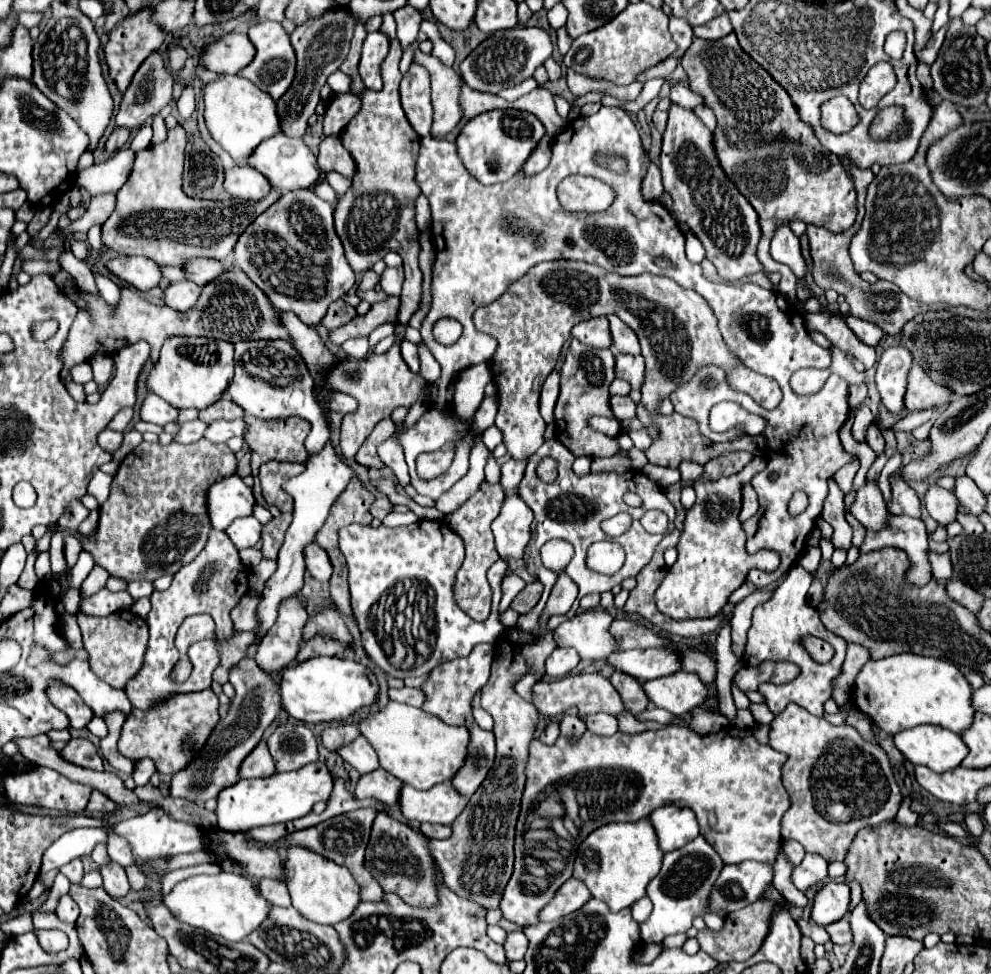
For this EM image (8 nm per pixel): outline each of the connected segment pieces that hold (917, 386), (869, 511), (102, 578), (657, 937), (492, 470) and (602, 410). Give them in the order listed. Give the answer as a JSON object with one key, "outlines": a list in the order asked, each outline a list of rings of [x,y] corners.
{"outlines":[[[[913,365],[907,379],[907,411],[927,409],[927,407],[943,407],[949,401],[951,391],[941,389],[941,385],[933,385],[929,377],[925,377],[925,369]]],[[[867,481],[857,493],[855,493],[855,501],[849,507],[849,513],[865,527],[871,531],[883,529],[885,521],[889,517],[887,509],[885,509],[885,501],[881,495],[881,489],[877,483]]],[[[95,565],[93,571],[89,573],[89,577],[83,581],[81,591],[83,591],[85,595],[93,595],[93,591],[97,591],[97,589],[101,589],[101,587],[105,585],[107,577],[109,577],[109,573],[107,573],[105,569],[101,569],[99,565]]],[[[695,837],[685,847],[665,853],[659,875],[647,885],[647,897],[653,897],[653,911],[647,921],[639,923],[641,941],[661,943],[667,935],[685,933],[691,927],[693,917],[705,913],[709,889],[717,879],[721,867],[723,861],[703,837]]],[[[489,451],[487,465],[485,465],[485,479],[487,479],[489,483],[497,483],[499,477],[501,477],[499,469],[501,469],[501,467],[499,467],[499,463],[497,463],[497,459],[495,459],[495,455],[493,455],[493,451]]],[[[577,339],[571,341],[567,355],[565,355],[565,363],[561,367],[561,391],[559,391],[559,399],[557,399],[557,407],[555,407],[555,429],[557,429],[557,439],[565,443],[565,447],[573,453],[573,455],[585,455],[585,457],[611,457],[619,451],[617,441],[609,441],[609,437],[605,437],[603,433],[593,433],[593,429],[589,429],[589,425],[585,425],[589,415],[609,415],[613,417],[613,413],[609,413],[609,383],[615,379],[615,357],[611,349],[595,349],[595,347],[587,347],[581,345]]]]}

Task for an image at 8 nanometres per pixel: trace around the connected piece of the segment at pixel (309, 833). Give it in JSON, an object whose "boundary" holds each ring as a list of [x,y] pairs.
{"boundary":[[[363,807],[363,809],[355,809],[351,813],[343,813],[337,815],[333,819],[327,819],[315,827],[303,829],[303,831],[295,831],[291,835],[287,835],[287,839],[283,841],[283,845],[305,845],[307,849],[313,849],[315,853],[335,861],[337,865],[345,865],[351,875],[355,877],[355,881],[359,883],[361,891],[361,901],[383,901],[383,889],[379,887],[379,883],[369,875],[369,871],[363,867],[363,855],[365,855],[365,847],[369,841],[369,833],[371,833],[371,825],[377,817],[377,811],[373,807]]]}

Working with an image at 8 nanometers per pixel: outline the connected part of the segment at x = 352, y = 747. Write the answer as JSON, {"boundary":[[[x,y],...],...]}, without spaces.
{"boundary":[[[359,735],[355,741],[351,743],[343,743],[337,749],[337,755],[349,763],[351,767],[355,767],[359,773],[369,773],[373,769],[377,769],[377,755],[373,751],[373,747],[367,743],[367,739],[363,735]]]}

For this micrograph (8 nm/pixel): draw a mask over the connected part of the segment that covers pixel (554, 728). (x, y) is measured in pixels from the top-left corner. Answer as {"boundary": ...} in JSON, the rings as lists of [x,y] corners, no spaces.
{"boundary":[[[551,721],[539,735],[539,741],[543,741],[545,745],[553,745],[553,741],[559,737],[559,723]]]}

